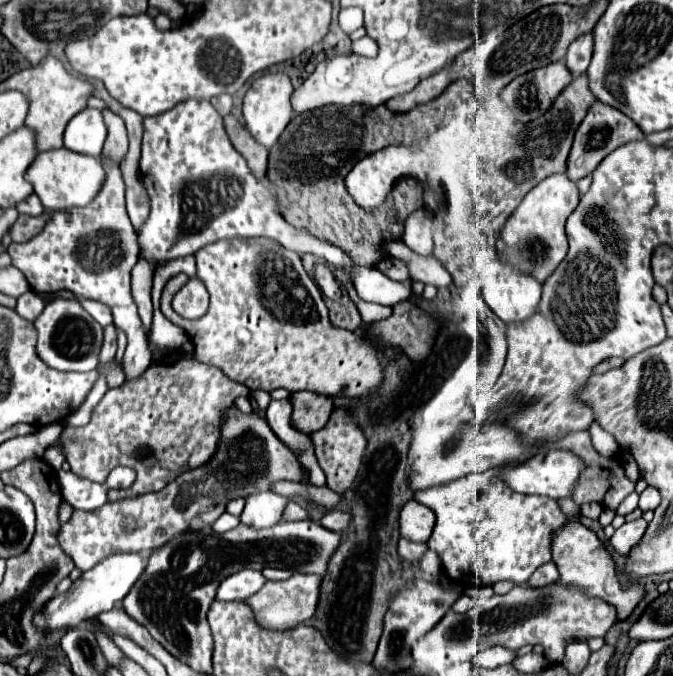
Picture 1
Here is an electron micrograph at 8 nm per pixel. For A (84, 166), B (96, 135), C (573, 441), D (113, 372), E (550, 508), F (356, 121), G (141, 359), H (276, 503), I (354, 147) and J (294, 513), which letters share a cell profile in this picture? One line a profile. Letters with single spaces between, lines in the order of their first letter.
A
B
C
D
E
F I
G
H
J

